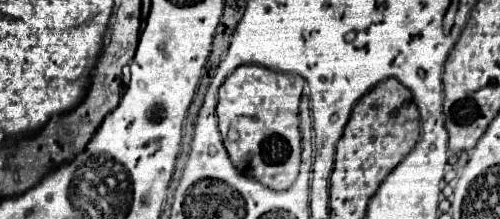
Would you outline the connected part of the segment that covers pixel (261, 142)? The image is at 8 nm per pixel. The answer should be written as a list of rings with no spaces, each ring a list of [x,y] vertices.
[[[242,65],[222,85],[218,97],[218,121],[224,147],[236,169],[254,177],[262,185],[282,191],[288,189],[300,169],[302,137],[298,131],[298,103],[304,79],[300,75],[278,73],[266,67]]]

